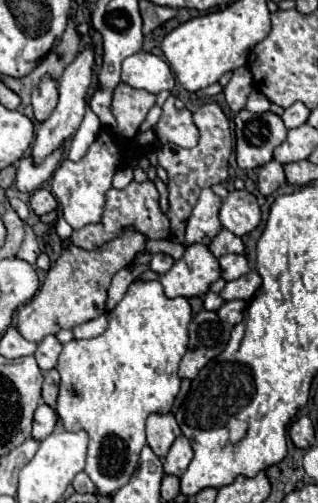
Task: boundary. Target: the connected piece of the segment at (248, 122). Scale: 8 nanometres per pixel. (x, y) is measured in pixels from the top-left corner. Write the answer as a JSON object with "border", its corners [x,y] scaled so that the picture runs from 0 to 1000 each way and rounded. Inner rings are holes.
{"border":[[[752,221],[739,233],[739,308],[758,336],[802,336],[858,316],[858,296],[903,272],[903,252],[865,225]]]}

